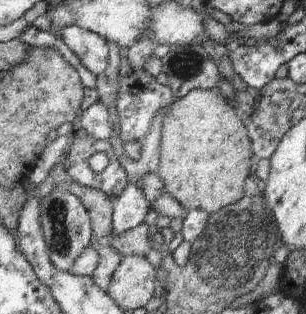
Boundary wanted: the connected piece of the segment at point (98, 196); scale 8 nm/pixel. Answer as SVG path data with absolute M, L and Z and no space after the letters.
M60 158L60 163L52 170L58 181L58 187L62 190L74 194L89 213L92 222L92 231L99 240L105 240L112 235L112 200L103 191L81 186L77 181L73 181L68 171L63 168L64 162Z

